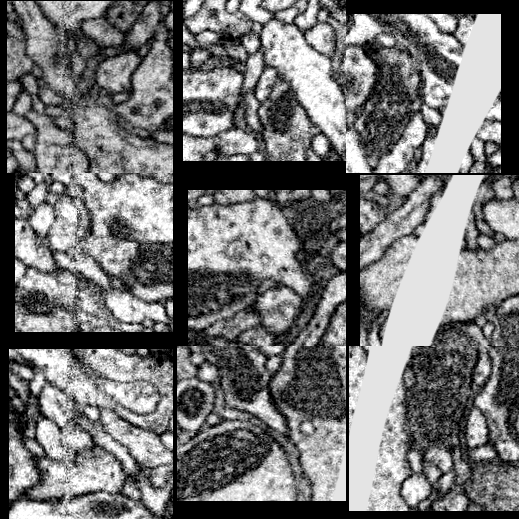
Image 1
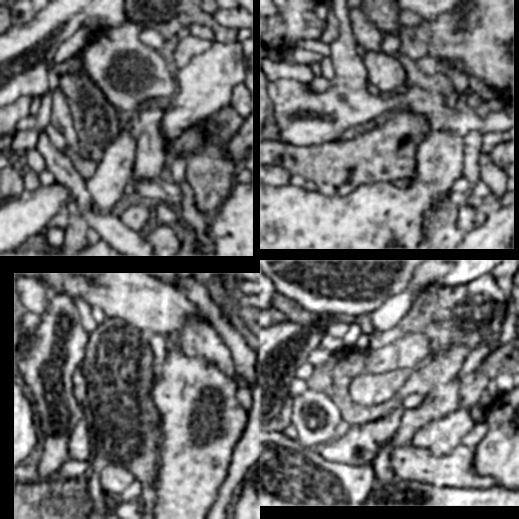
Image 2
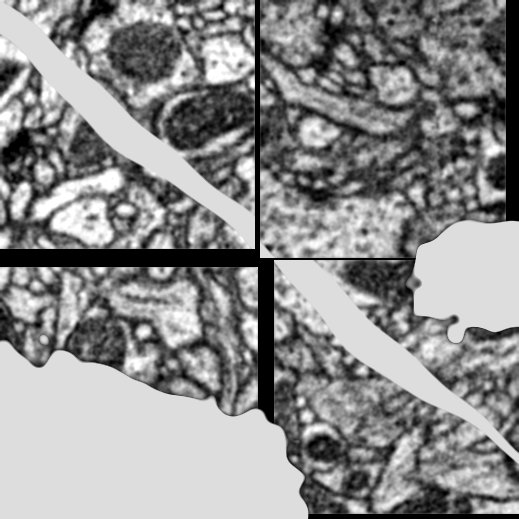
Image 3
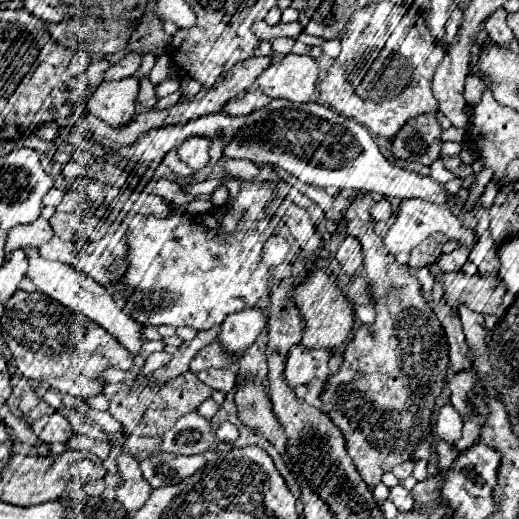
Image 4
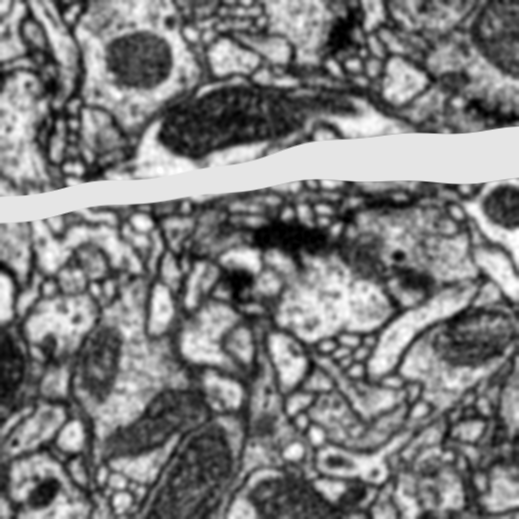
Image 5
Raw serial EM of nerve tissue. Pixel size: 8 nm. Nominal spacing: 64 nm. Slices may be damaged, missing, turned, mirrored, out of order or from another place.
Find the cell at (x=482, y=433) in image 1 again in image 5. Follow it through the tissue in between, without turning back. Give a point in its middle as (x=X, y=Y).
(x=72, y=439)

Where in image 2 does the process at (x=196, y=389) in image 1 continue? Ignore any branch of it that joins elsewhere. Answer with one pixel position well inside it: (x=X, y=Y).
(x=315, y=418)

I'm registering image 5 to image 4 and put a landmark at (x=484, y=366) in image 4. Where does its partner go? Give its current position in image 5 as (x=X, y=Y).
(x=35, y=386)

